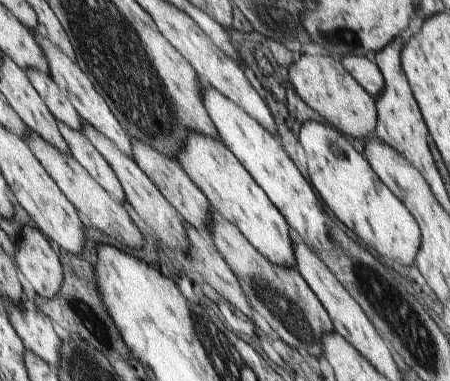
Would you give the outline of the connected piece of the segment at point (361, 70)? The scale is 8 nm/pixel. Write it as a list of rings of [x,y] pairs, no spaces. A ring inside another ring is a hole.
[[[349,54],[347,58],[340,61],[345,70],[361,84],[361,88],[369,94],[369,96],[381,95],[385,86],[384,77],[379,70],[379,66],[370,60],[367,56],[357,56],[357,54]]]

